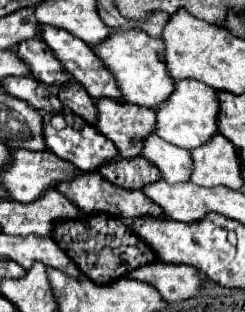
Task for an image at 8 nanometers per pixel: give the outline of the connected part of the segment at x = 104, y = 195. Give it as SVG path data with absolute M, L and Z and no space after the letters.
M81 173L79 177L75 177L69 183L59 183L57 189L71 201L75 203L75 207L79 207L79 211L83 211L83 215L95 215L95 213L107 213L107 215L115 215L115 217L125 217L125 219L137 219L139 215L151 215L151 217L159 217L163 215L163 209L155 203L151 203L151 199L147 199L147 195L143 195L143 191L129 191L129 189L119 189L113 183L109 183L107 179L101 177L101 173Z

